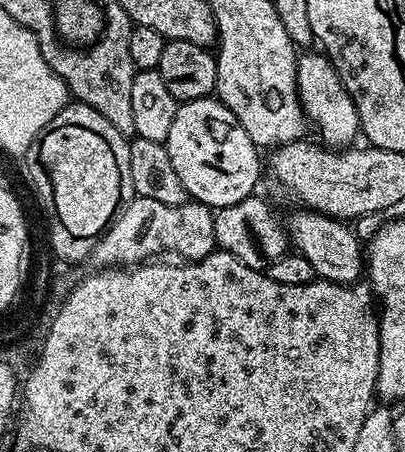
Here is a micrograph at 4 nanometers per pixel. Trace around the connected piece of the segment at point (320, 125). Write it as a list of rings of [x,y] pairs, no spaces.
[[[315,50],[298,58],[298,100],[302,103],[302,109],[308,117],[309,123],[322,135],[323,145],[331,149],[341,149],[350,146],[359,139],[358,111],[344,86],[338,77],[338,71],[330,57],[321,51]]]

